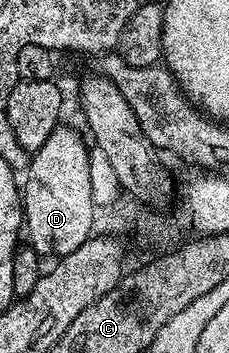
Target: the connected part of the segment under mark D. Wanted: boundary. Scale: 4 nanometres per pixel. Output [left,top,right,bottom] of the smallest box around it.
[21,129,97,257]

